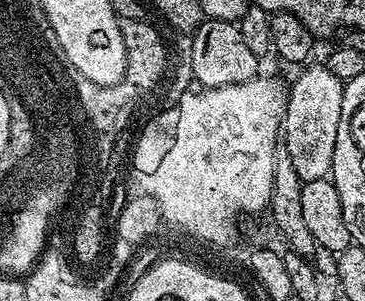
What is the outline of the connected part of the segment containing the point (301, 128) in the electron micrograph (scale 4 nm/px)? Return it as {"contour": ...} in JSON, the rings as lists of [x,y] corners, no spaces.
{"contour":[[[311,64],[303,68],[286,95],[286,117],[282,120],[284,147],[292,163],[292,171],[302,182],[330,177],[332,159],[336,151],[336,131],[340,127],[343,81],[325,64]]]}

